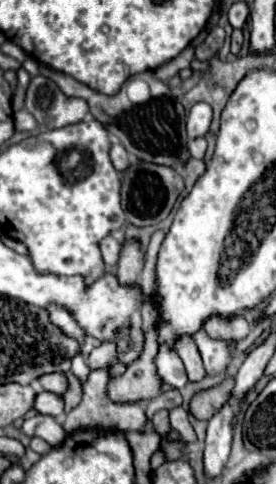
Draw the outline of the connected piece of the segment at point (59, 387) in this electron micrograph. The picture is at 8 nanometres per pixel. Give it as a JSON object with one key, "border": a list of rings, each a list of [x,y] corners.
{"border":[[[45,374],[45,376],[39,378],[39,382],[47,392],[53,392],[57,396],[63,396],[69,388],[69,382],[67,382],[65,374]]]}

